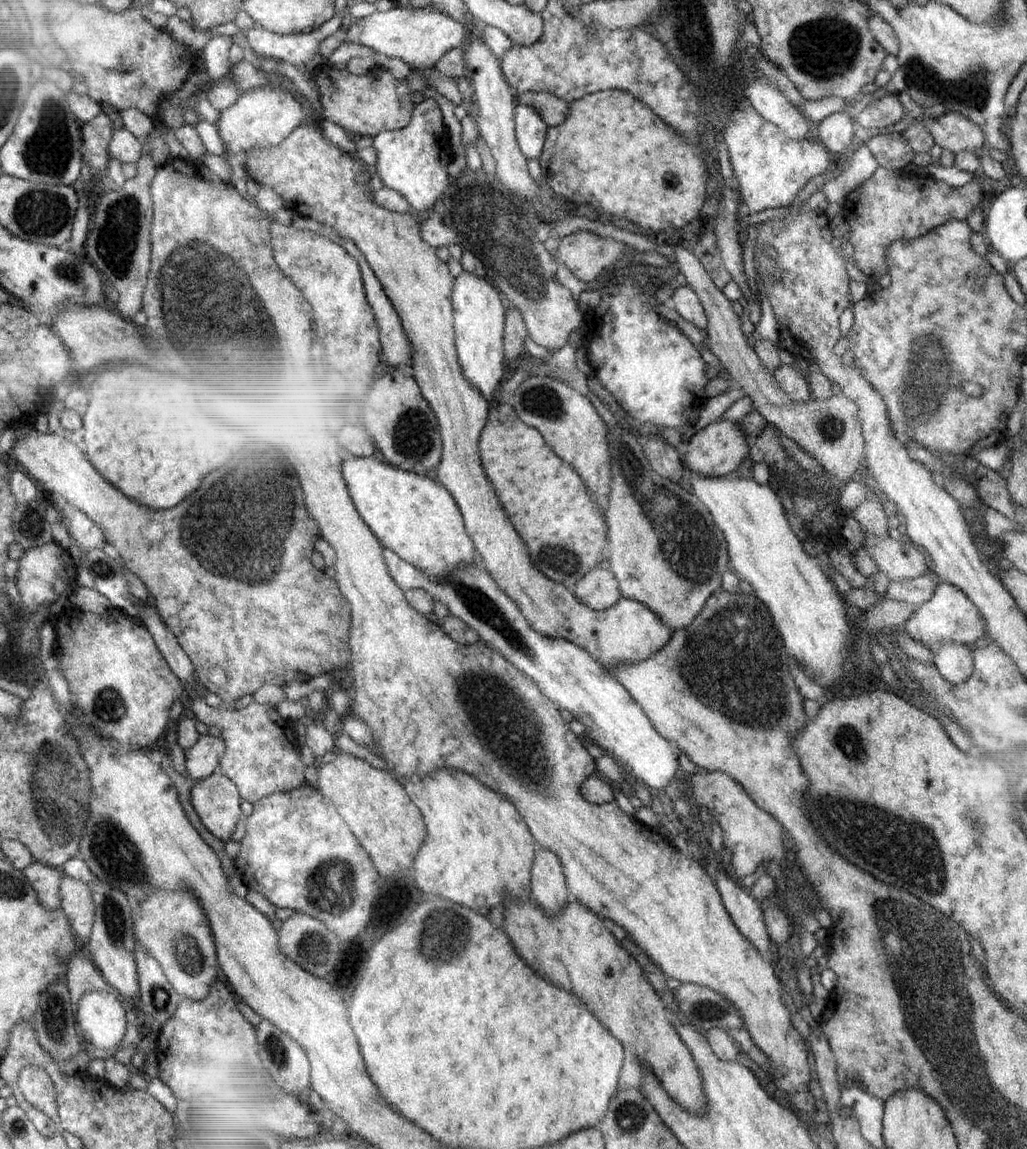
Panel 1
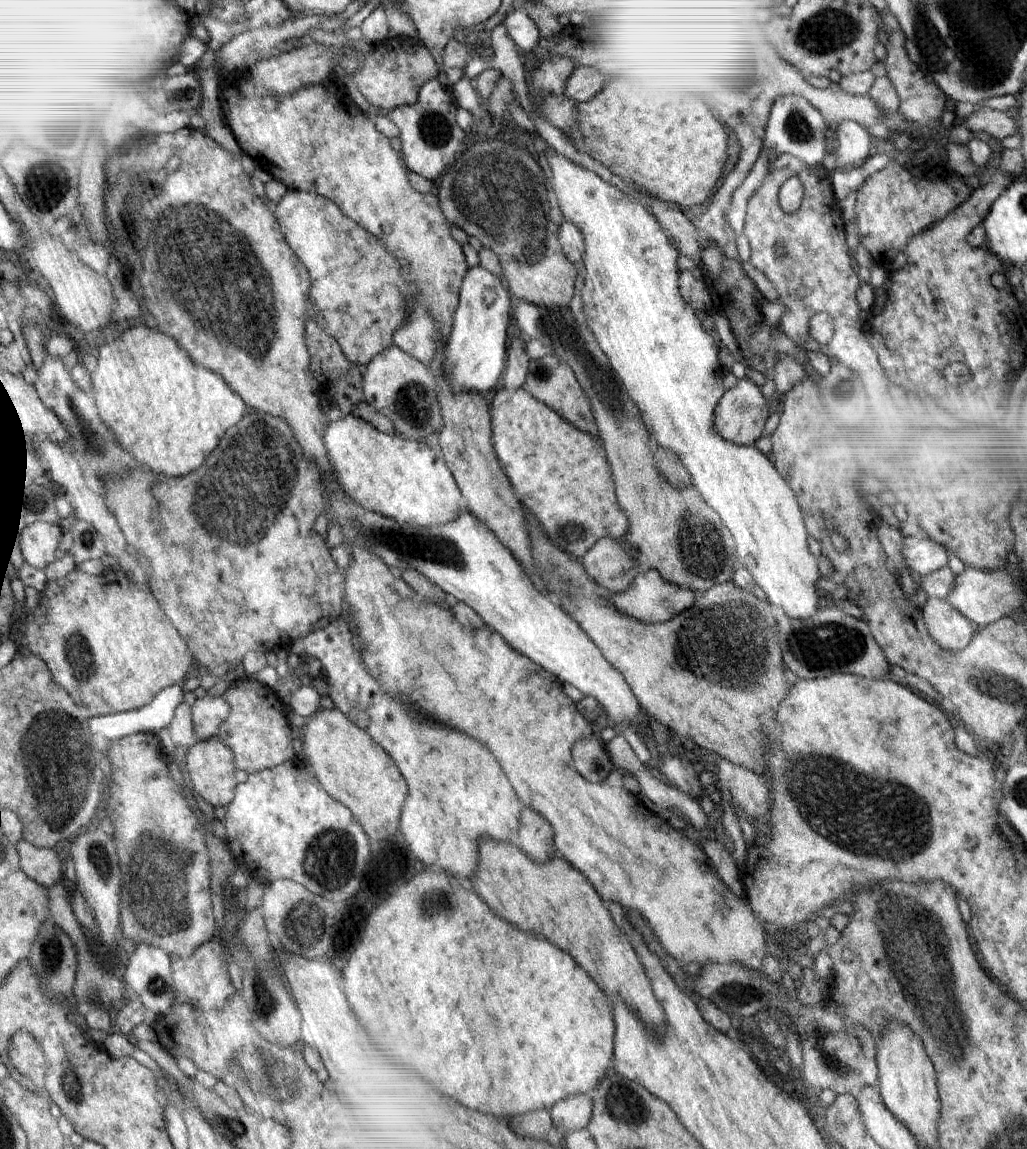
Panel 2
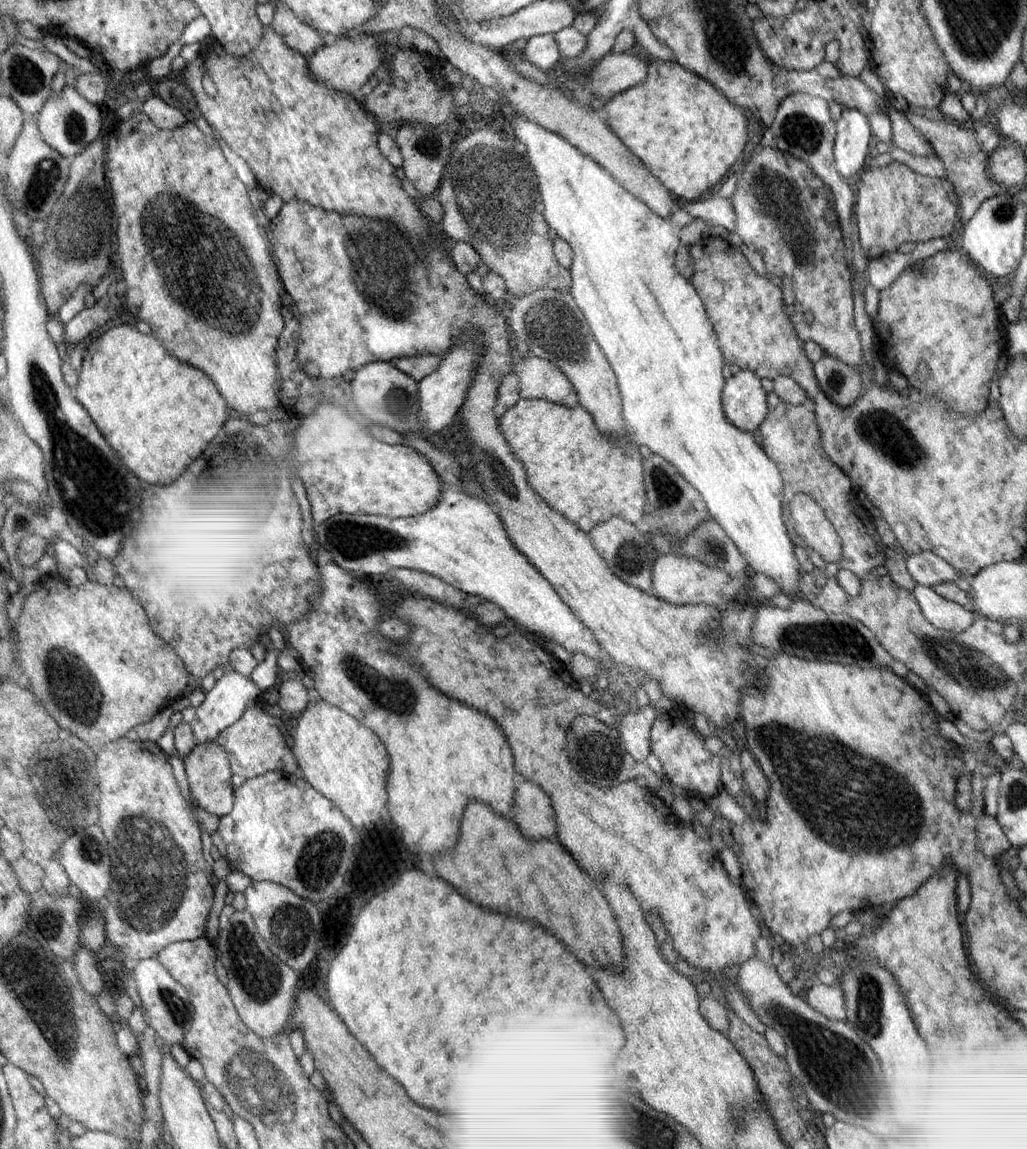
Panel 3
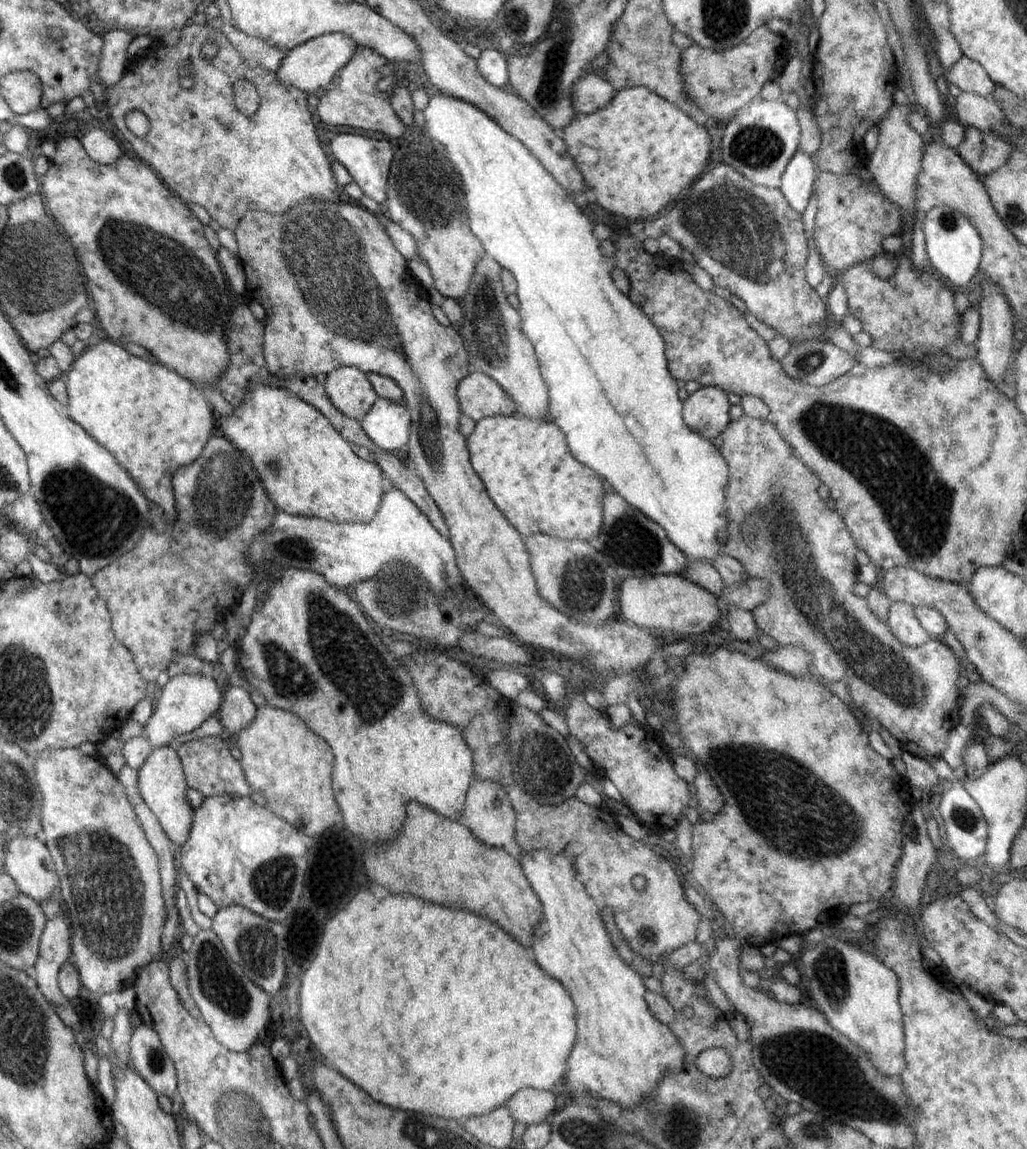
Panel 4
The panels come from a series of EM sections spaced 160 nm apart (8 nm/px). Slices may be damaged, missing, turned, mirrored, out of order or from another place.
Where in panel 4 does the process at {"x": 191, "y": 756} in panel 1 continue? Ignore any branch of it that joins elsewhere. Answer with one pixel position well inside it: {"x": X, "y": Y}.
{"x": 187, "y": 702}

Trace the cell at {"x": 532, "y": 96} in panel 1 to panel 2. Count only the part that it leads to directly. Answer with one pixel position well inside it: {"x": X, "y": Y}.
{"x": 584, "y": 83}

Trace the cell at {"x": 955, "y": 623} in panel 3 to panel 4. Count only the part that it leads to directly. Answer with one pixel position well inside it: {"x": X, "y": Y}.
{"x": 902, "y": 623}

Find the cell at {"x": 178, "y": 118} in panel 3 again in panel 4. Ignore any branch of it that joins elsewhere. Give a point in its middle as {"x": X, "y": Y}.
{"x": 98, "y": 145}

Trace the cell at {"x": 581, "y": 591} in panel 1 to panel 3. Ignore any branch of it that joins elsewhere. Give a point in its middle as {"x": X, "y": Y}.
{"x": 628, "y": 549}

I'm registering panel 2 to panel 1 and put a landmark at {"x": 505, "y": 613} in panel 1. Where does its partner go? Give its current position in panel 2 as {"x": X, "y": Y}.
{"x": 508, "y": 593}

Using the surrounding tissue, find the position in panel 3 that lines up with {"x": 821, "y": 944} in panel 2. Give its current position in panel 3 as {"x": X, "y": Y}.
{"x": 824, "y": 961}

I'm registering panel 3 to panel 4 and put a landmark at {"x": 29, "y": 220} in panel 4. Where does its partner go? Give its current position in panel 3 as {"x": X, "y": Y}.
{"x": 80, "y": 176}

